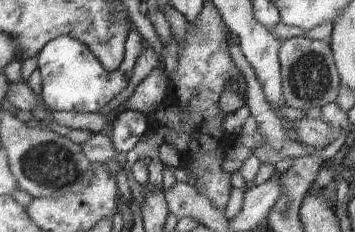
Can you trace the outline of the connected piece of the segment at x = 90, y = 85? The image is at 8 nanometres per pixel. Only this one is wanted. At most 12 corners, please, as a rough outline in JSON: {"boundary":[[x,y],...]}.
{"boundary":[[130,29],[118,69],[60,36],[37,55],[54,111],[100,112],[132,79],[146,40]]}

